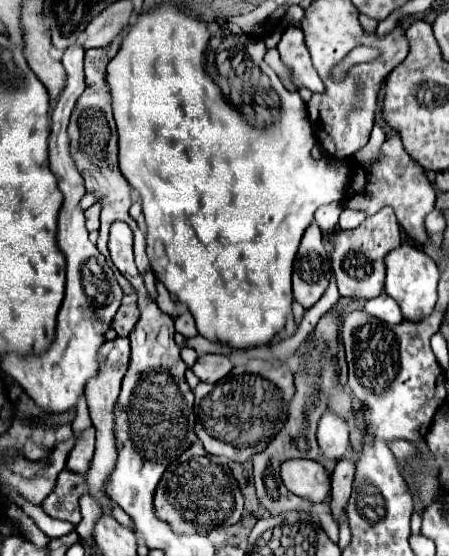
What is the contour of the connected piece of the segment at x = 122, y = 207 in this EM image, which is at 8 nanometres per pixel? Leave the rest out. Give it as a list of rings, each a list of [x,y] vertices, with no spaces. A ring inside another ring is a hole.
[[[122,33],[114,39],[114,43],[110,43],[110,47],[102,47],[102,49],[88,49],[86,51],[86,61],[84,61],[84,69],[86,69],[86,89],[80,95],[80,99],[76,101],[76,107],[72,111],[72,119],[70,119],[70,127],[68,127],[68,135],[72,139],[70,145],[70,153],[72,159],[76,161],[78,171],[82,173],[84,181],[86,181],[86,189],[90,193],[96,193],[98,203],[102,205],[102,215],[100,215],[100,237],[96,247],[100,249],[100,253],[106,257],[107,264],[112,267],[110,253],[106,247],[106,239],[109,238],[110,225],[114,221],[126,221],[132,231],[134,231],[134,256],[135,260],[139,260],[139,264],[143,264],[143,274],[151,272],[150,261],[146,253],[146,243],[144,243],[144,235],[138,229],[136,221],[128,215],[128,209],[132,205],[132,197],[130,191],[132,187],[128,185],[128,181],[124,179],[124,175],[118,169],[118,135],[116,135],[116,125],[112,119],[112,107],[110,107],[110,93],[108,93],[108,83],[106,83],[106,65],[110,63],[110,59],[118,53],[122,45]]]

